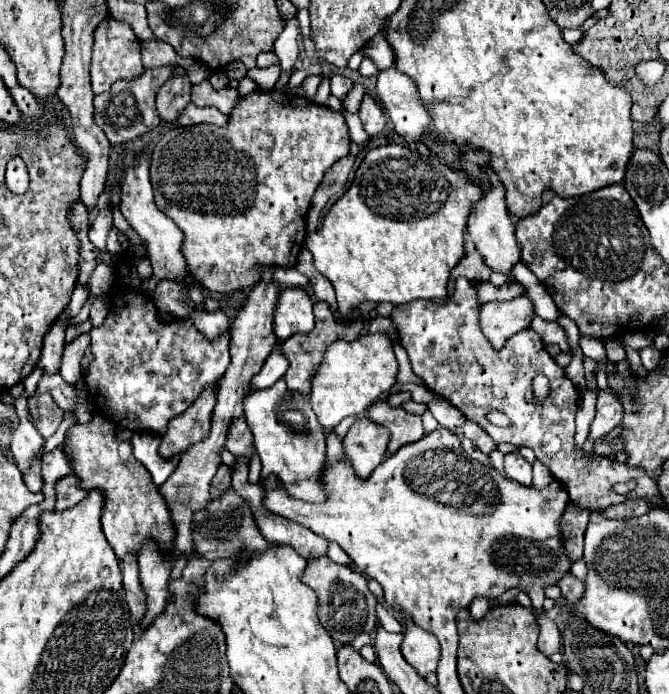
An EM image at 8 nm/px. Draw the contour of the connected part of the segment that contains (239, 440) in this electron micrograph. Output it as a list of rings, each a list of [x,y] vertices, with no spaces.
[[[240,417],[238,421],[234,421],[234,425],[230,425],[226,449],[232,455],[236,455],[236,457],[248,457],[248,459],[256,453],[254,437],[252,437],[250,427],[248,427],[248,423],[246,423],[244,417]]]

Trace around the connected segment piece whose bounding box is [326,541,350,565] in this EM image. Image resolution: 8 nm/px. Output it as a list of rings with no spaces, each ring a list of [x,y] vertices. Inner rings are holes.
[[[330,541],[328,543],[328,553],[326,553],[334,563],[342,563],[342,565],[350,565],[350,557],[346,557],[346,553],[342,553],[340,545]]]

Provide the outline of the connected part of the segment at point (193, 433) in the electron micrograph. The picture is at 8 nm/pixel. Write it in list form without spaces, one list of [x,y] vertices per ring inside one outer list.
[[[218,383],[206,385],[206,389],[198,395],[198,399],[178,417],[174,417],[168,425],[166,435],[160,443],[160,455],[172,457],[184,453],[190,445],[202,441],[210,431],[212,409],[218,397]]]

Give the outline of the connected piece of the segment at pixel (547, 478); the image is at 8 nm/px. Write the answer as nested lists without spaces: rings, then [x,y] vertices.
[[[534,461],[534,481],[532,481],[532,485],[536,487],[536,489],[540,489],[540,487],[546,487],[550,481],[552,481],[554,477],[552,477],[552,473],[550,473],[550,469],[546,469],[546,465],[542,465],[542,461]]]

